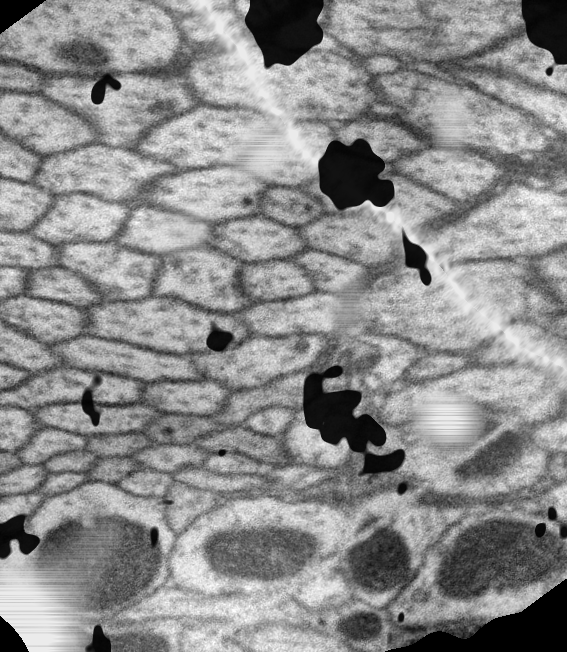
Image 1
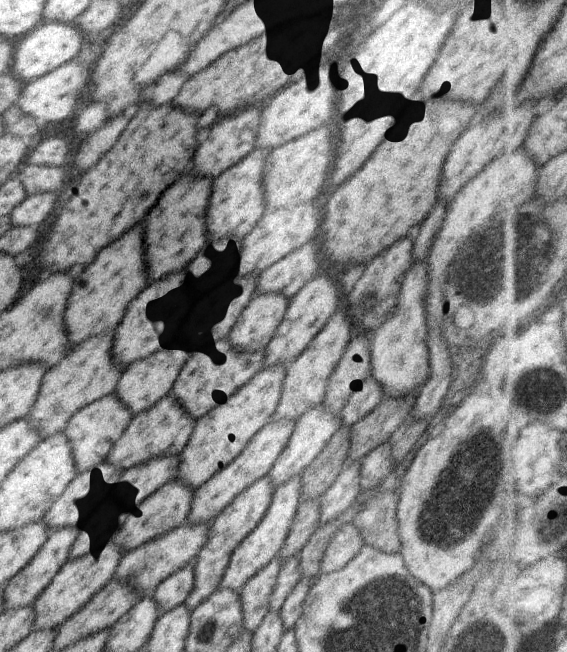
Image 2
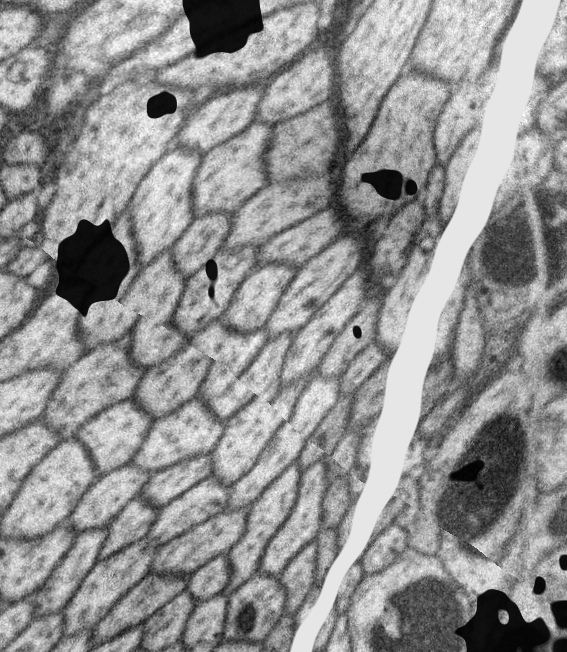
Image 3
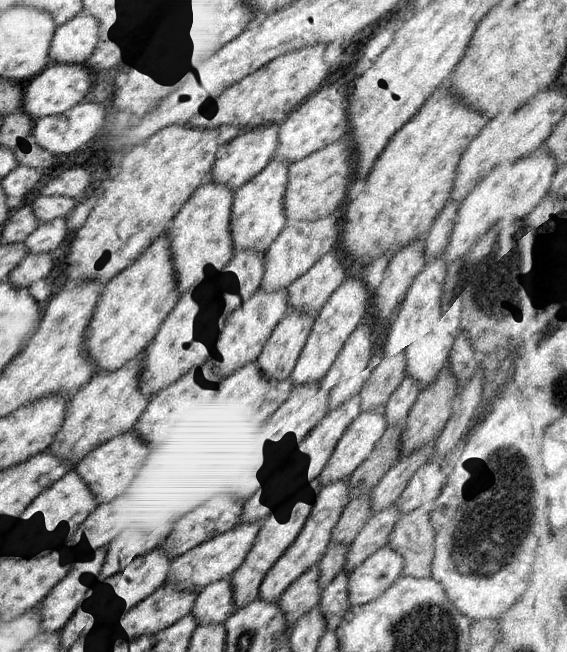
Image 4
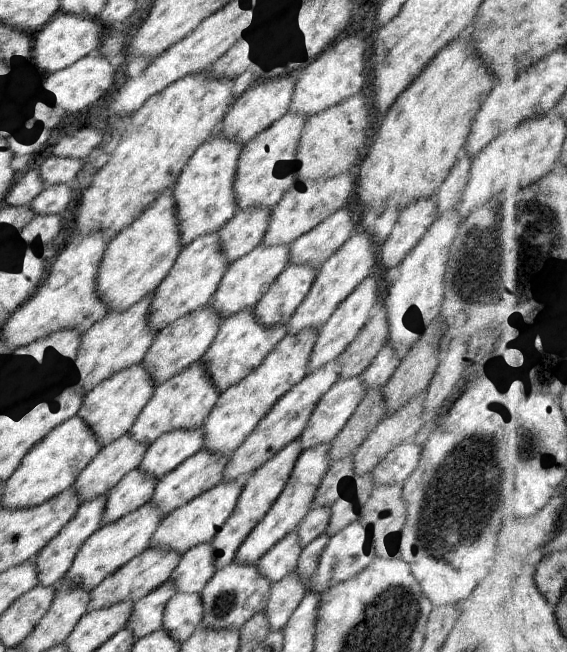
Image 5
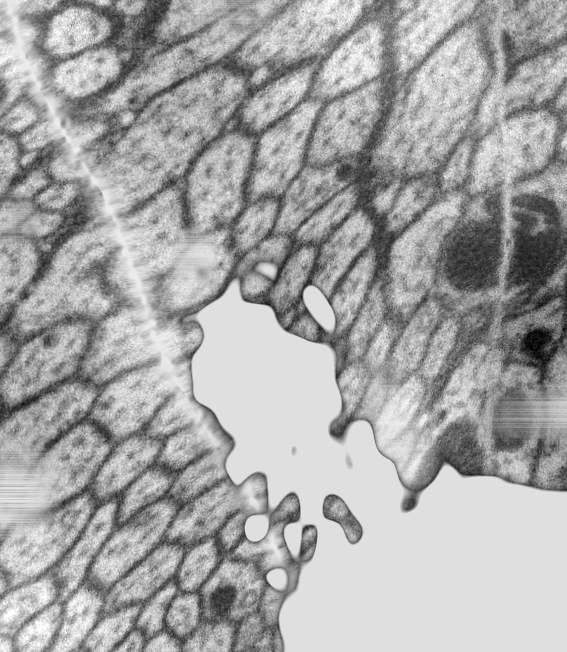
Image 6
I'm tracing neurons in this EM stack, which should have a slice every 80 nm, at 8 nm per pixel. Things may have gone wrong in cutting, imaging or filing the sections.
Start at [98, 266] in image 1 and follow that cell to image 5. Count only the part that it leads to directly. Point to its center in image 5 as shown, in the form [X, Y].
[182, 404]

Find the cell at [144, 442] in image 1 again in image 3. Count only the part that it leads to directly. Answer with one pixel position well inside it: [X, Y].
[337, 500]

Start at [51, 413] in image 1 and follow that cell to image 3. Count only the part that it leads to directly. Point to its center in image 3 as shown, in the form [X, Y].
[303, 524]

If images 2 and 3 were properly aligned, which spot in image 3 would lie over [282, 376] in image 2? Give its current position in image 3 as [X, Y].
[276, 363]

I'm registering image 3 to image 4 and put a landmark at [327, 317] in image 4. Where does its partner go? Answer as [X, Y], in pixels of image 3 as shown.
[329, 256]

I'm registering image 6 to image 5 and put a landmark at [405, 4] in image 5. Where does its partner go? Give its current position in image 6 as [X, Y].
[410, 1]

